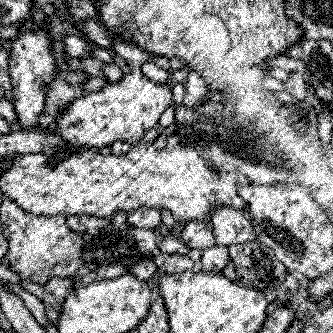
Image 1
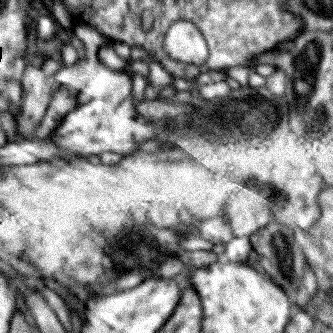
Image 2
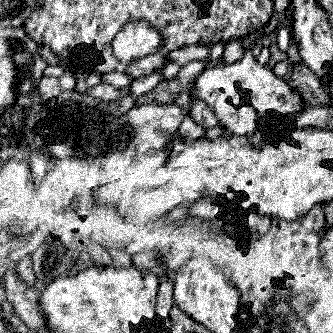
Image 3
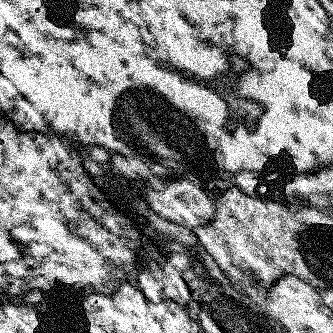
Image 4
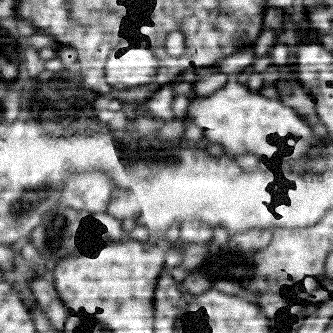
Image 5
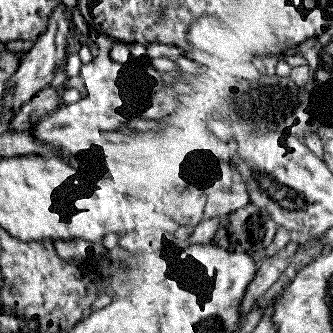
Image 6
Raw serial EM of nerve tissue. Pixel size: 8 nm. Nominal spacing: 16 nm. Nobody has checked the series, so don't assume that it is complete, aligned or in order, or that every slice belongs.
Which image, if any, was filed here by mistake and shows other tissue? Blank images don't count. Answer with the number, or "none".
4

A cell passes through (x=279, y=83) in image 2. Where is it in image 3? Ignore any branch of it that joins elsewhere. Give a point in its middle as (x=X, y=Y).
(x=48, y=88)

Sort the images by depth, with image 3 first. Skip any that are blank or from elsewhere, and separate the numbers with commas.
3, 6, 2, 1, 5

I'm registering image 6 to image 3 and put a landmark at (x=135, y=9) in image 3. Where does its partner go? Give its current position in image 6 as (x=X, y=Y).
(x=210, y=6)

